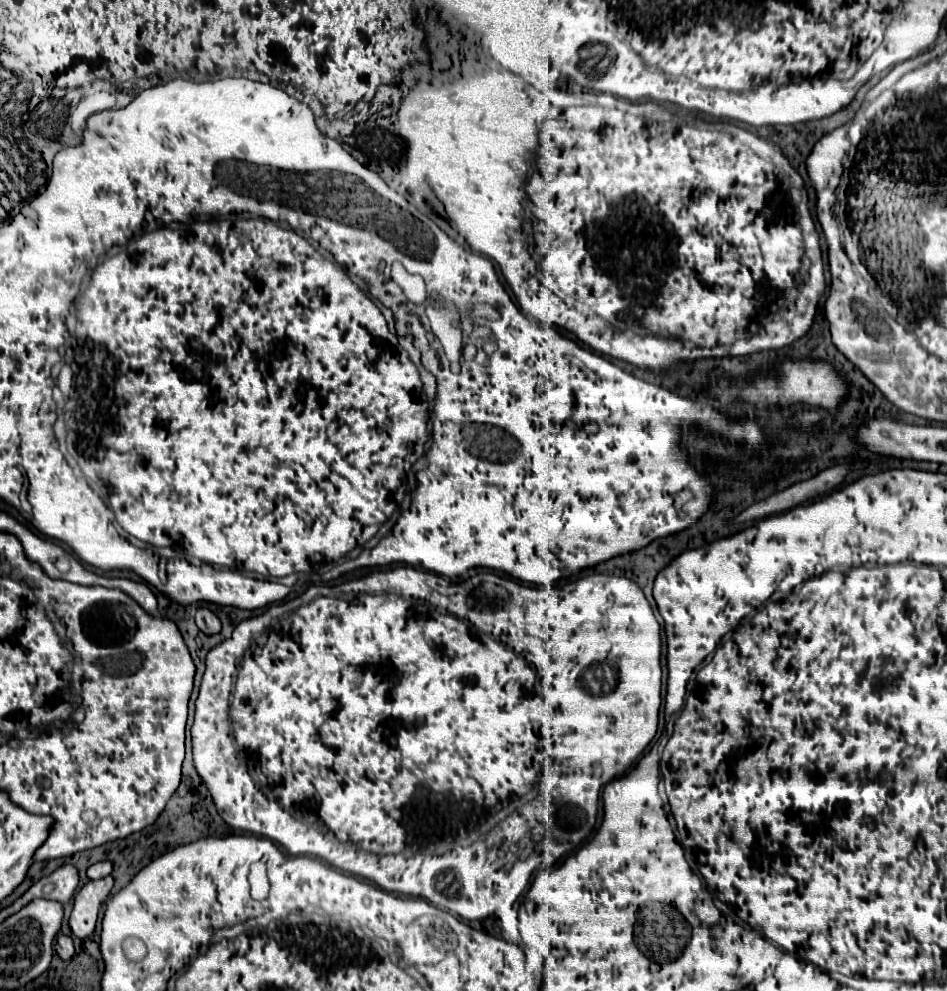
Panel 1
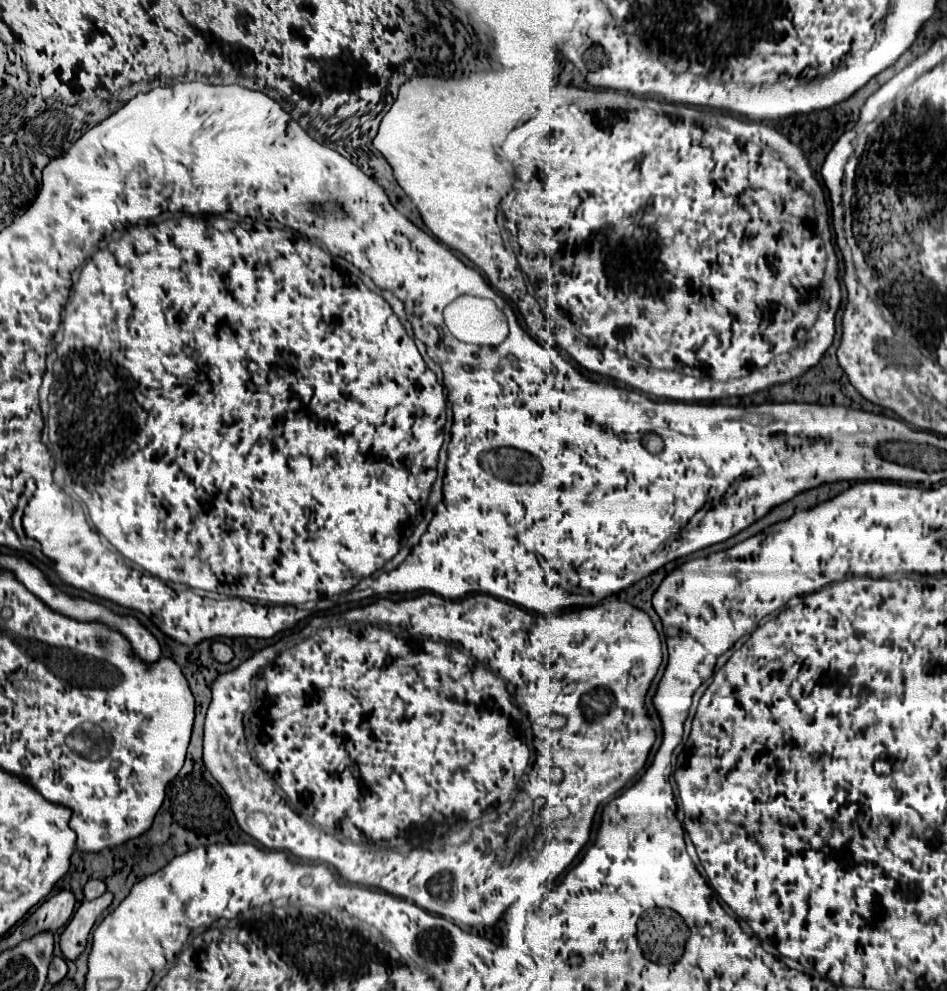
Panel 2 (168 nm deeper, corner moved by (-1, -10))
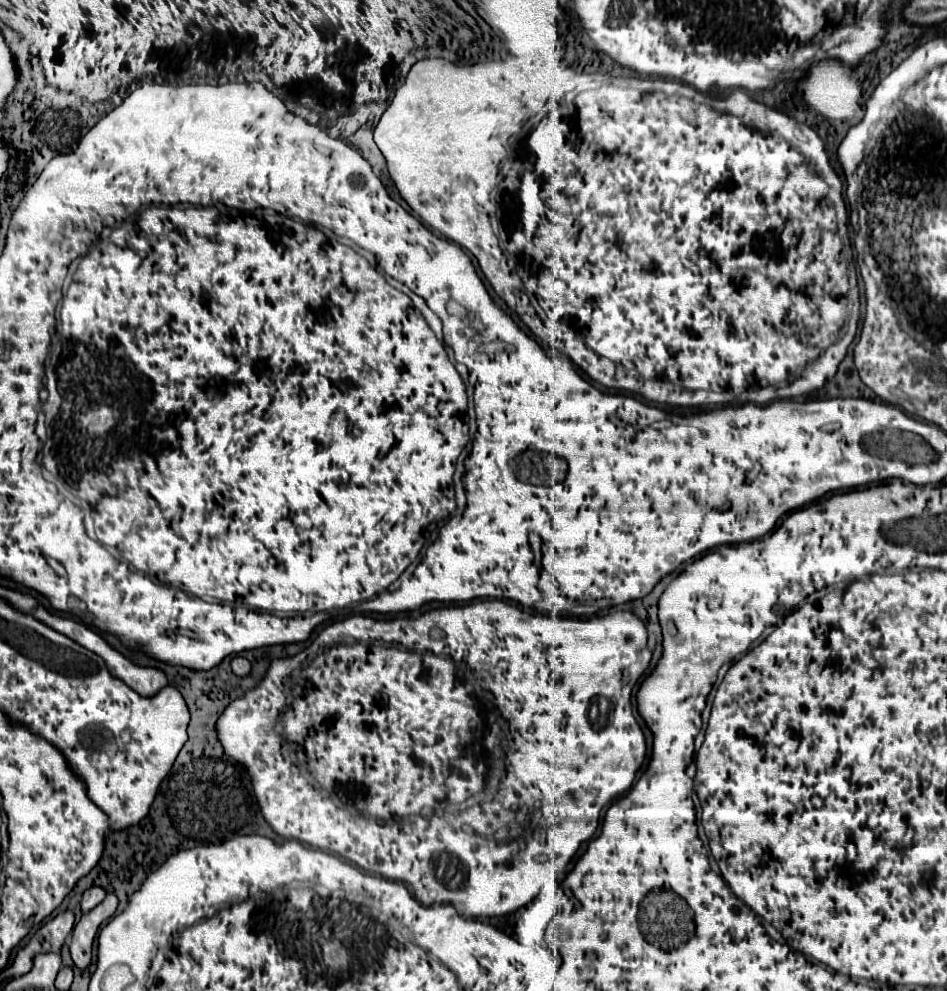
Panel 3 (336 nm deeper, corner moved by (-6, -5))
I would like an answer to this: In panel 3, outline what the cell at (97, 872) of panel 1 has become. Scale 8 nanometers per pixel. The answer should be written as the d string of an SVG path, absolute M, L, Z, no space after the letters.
M90 887L90 889L86 889L84 891L84 895L82 895L82 911L86 913L86 911L90 911L94 905L98 905L102 899L106 897L106 889L102 889L102 887Z

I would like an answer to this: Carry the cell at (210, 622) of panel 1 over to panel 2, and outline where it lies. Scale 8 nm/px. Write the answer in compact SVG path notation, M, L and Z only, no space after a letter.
M213 642L211 648L213 648L213 656L215 656L217 662L227 664L227 662L233 660L233 650L231 650L227 644L223 644L223 642Z

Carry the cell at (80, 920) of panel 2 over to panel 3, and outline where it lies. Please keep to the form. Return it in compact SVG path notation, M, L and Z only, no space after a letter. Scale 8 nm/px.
M108 893L102 903L98 903L92 911L84 913L82 919L74 925L72 941L70 941L70 955L76 967L86 969L92 961L92 943L98 933L98 927L106 923L118 905L118 897L114 893Z

